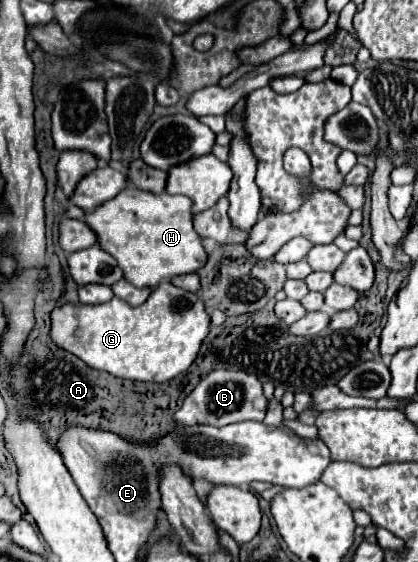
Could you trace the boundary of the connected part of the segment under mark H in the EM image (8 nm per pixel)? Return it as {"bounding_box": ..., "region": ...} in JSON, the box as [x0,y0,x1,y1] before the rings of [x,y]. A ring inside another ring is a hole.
{"bounding_box":[85,184,207,288],"region":[[[129,184],[113,200],[85,214],[85,222],[95,230],[99,246],[109,252],[137,288],[157,288],[161,280],[197,272],[207,262],[203,240],[193,228],[193,200],[173,194],[151,194]]]}

